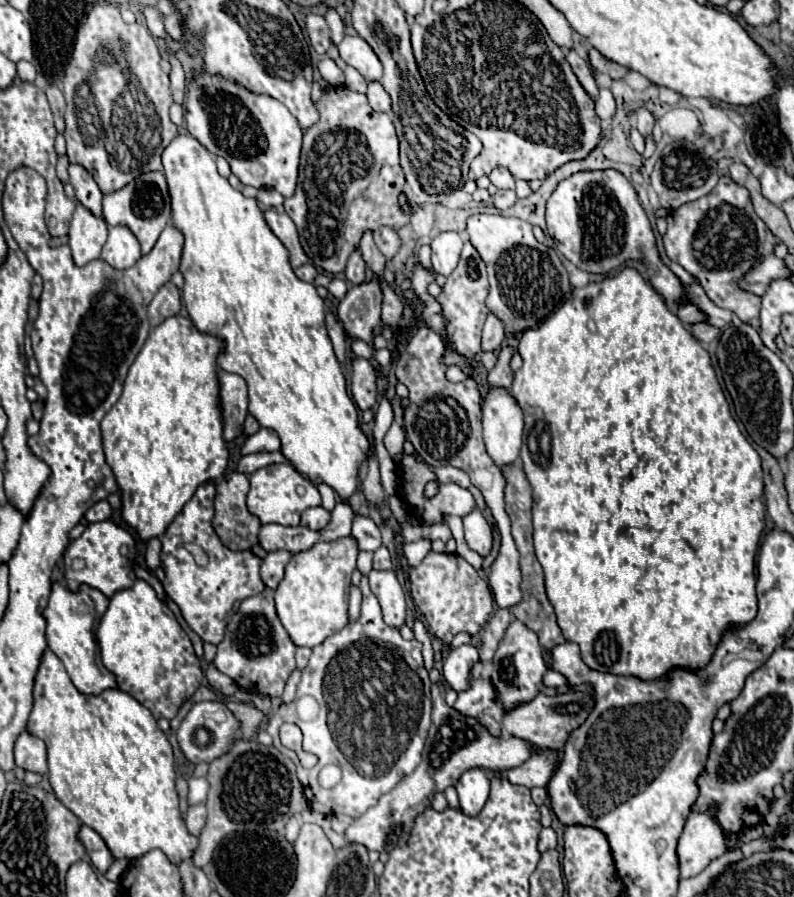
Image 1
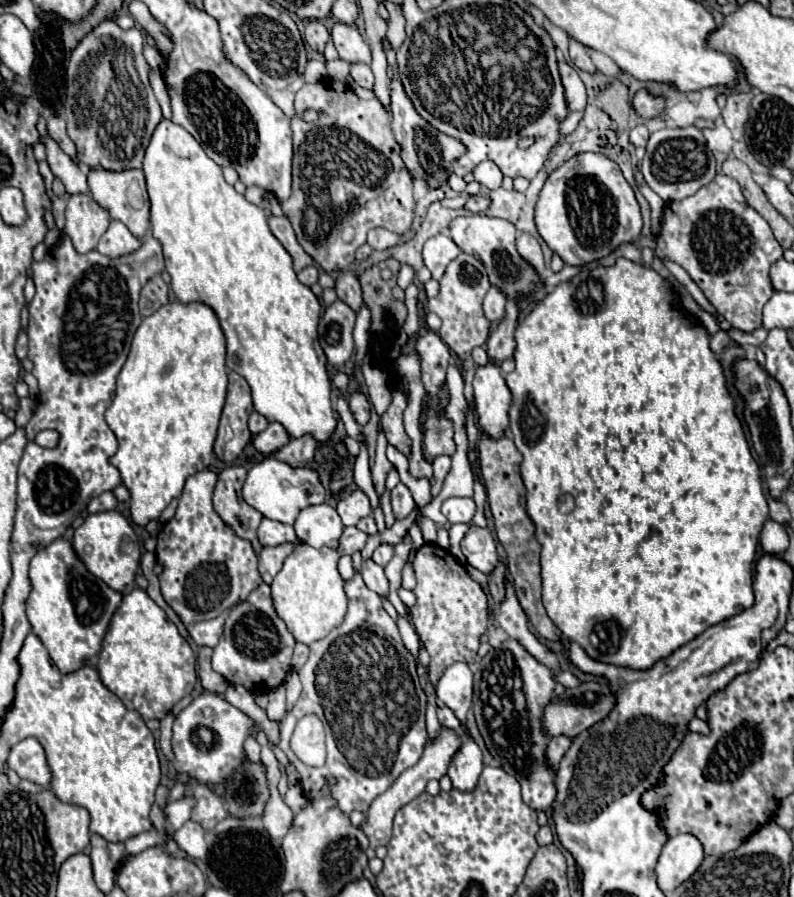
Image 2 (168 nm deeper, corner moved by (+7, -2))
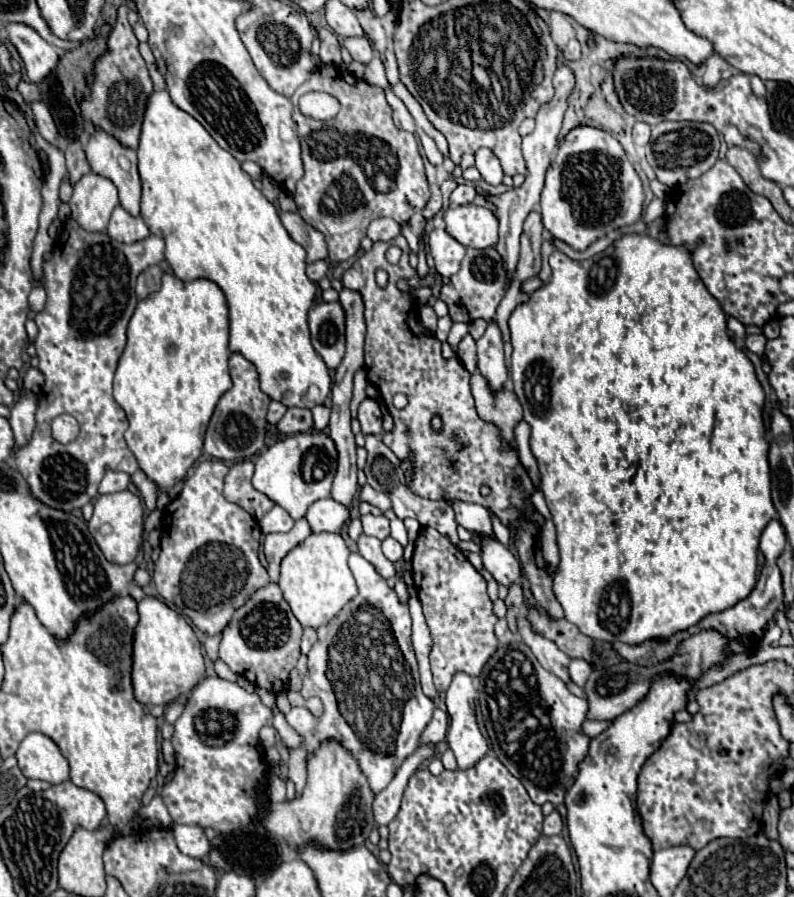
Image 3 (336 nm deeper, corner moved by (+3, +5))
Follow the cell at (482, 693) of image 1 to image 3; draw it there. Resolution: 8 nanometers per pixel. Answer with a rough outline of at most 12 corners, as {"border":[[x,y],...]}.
{"border":[[436,708],[422,744],[444,742],[448,712]]}

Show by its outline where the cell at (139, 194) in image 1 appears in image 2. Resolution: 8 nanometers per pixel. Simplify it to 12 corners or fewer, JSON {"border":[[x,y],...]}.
{"border":[[90,169],[92,197],[132,235],[148,231],[140,169]]}

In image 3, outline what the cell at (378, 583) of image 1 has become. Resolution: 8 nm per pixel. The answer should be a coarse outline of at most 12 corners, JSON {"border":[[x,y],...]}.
{"border":[[358,538],[360,554],[386,580],[396,574],[378,538]]}

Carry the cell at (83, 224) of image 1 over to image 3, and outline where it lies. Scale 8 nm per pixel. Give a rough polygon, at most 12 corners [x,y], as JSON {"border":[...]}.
{"border":[[90,172],[68,204],[86,232],[104,232],[118,192]]}

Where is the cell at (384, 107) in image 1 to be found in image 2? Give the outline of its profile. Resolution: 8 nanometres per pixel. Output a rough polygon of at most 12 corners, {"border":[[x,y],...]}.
{"border":[[352,63],[350,75],[358,85],[372,89],[374,75],[366,63]]}

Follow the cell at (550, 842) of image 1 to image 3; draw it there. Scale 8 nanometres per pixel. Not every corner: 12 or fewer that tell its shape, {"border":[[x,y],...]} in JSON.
{"border":[[554,810],[544,818],[544,836],[562,832],[562,818]]}

